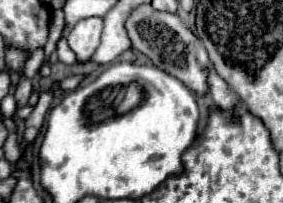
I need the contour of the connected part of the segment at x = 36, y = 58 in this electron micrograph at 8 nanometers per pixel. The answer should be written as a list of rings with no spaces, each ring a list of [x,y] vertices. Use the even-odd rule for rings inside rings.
[[[43,48],[35,50],[35,54],[25,62],[25,66],[23,66],[23,76],[25,76],[25,78],[35,78],[35,74],[37,74],[37,70],[39,70],[41,64],[43,64]]]

